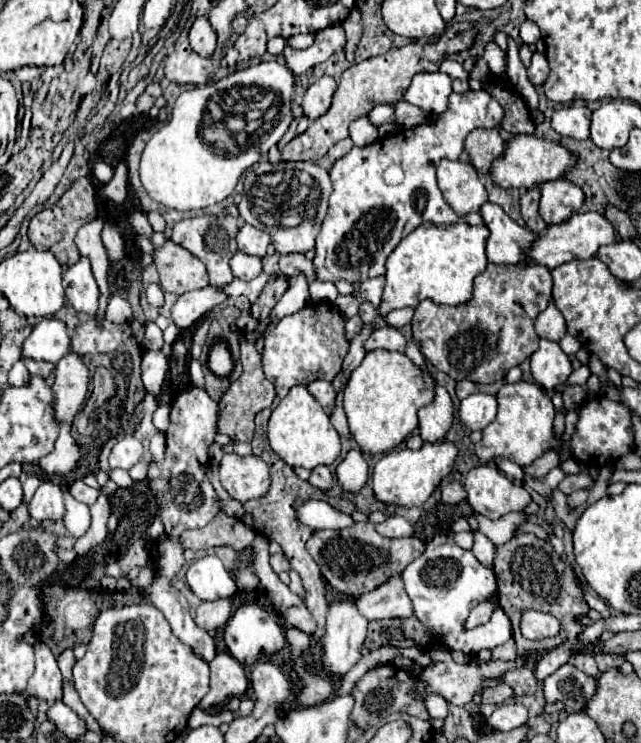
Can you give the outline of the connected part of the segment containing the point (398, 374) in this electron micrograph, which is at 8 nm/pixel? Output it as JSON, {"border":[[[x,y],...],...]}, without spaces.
{"border":[[[373,350],[365,356],[359,368],[355,368],[349,376],[349,382],[345,386],[345,398],[343,408],[349,420],[349,430],[357,444],[371,454],[389,452],[397,444],[401,444],[415,428],[417,428],[417,412],[419,408],[431,404],[435,398],[435,380],[429,370],[421,370],[415,366],[403,352],[389,352],[389,350]]]}

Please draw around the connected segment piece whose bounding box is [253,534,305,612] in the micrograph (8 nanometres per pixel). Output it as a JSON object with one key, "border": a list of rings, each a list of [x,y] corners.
{"border":[[[257,534],[255,540],[253,540],[253,544],[255,544],[255,552],[257,552],[257,560],[255,560],[255,566],[253,566],[253,568],[255,568],[255,572],[257,572],[259,580],[261,580],[263,590],[267,592],[269,602],[273,604],[273,608],[275,608],[277,612],[283,612],[283,610],[293,608],[293,606],[299,606],[299,604],[305,606],[305,600],[299,598],[297,594],[293,594],[293,592],[289,590],[289,586],[285,586],[285,584],[277,578],[277,574],[273,572],[273,568],[271,568],[271,564],[269,564],[269,552],[267,552],[269,540],[267,540],[265,536],[259,536],[259,534]]]}

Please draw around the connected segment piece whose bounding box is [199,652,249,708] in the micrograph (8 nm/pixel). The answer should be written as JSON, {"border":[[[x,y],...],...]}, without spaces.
{"border":[[[219,652],[211,662],[211,690],[199,702],[199,708],[225,704],[233,696],[243,696],[247,690],[247,676],[243,664],[239,664],[229,652]]]}

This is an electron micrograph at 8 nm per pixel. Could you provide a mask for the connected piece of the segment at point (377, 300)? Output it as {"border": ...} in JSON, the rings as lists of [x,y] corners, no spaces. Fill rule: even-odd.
{"border":[[[377,276],[371,280],[361,282],[359,286],[359,298],[361,300],[369,300],[375,308],[381,304],[381,294],[383,294],[383,286],[385,286],[385,276]]]}

